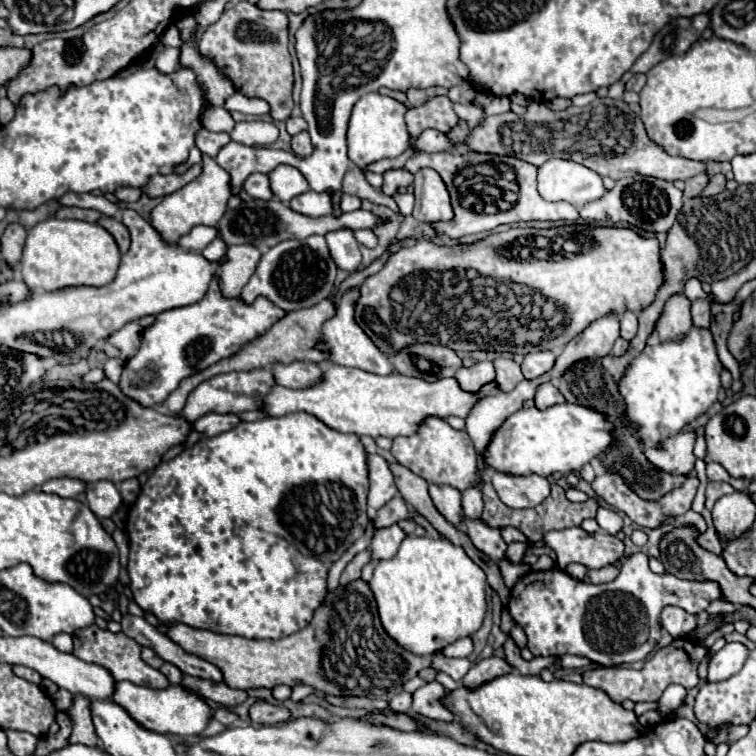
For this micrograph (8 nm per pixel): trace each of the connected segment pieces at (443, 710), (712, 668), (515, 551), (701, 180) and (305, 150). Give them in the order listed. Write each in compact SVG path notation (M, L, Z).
M428 682L424 686L420 686L412 698L412 710L420 716L432 718L432 720L440 720L440 722L452 722L454 714L446 708L446 704L442 702L442 698L446 696L446 688L440 682Z
M726 644L708 666L708 682L724 682L740 672L744 660L748 656L748 648L742 644Z
M512 542L512 544L508 544L508 550L506 550L508 560L520 562L526 556L526 550L528 550L528 542Z
M702 172L702 174L686 180L684 194L686 194L688 198L696 198L696 196L702 194L702 190L704 190L706 184L708 184L708 176Z
M300 132L296 136L292 136L292 150L296 156L310 156L312 154L312 144L310 144L310 136L308 132Z

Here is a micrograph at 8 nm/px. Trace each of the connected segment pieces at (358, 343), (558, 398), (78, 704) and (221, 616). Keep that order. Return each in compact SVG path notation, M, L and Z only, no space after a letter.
M352 288L352 290L348 290L348 292L340 298L336 316L324 324L324 348L330 350L330 360L336 362L336 364L362 368L362 370L368 370L368 372L374 372L374 374L390 374L390 372L392 372L392 364L390 364L388 356L382 354L382 352L372 344L372 340L360 330L360 326L356 326L356 322L354 322L356 290L358 290L358 288Z
M544 384L544 386L540 386L540 390L536 392L536 408L538 410L546 410L546 408L550 408L550 406L556 406L556 404L564 404L566 400L564 400L564 396L560 394L560 390L554 386L554 384Z
M74 694L72 704L66 710L66 716L72 722L72 734L70 744L84 744L84 746L98 746L98 736L92 726L92 708L90 700L82 694Z
M308 412L264 418L258 422L242 422L240 426L236 426L236 430L228 430L212 438L202 438L198 444L186 448L176 458L162 462L148 476L148 484L144 484L136 504L132 506L132 514L128 514L128 576L136 604L164 624L186 624L200 630L236 634L244 638L284 638L306 628L308 604L322 604L326 594L326 578L330 566L324 566L324 562L334 564L364 534L366 526L370 524L370 518L366 516L368 484L368 452L360 442L360 436L340 434Z

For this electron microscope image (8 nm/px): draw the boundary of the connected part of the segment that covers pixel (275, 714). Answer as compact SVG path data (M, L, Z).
M256 702L250 706L250 718L256 724L262 726L274 726L284 722L290 716L290 712L284 706L274 706L274 704L266 704L266 702Z

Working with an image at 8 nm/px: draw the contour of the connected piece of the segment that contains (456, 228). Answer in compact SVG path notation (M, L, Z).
M464 150L460 154L422 152L418 156L412 156L404 164L404 170L416 174L416 170L424 166L436 170L450 192L454 218L448 222L430 222L432 230L448 238L462 238L468 234L492 230L500 224L514 224L526 220L576 220L578 218L576 206L568 202L548 202L540 198L536 190L536 166L520 158L484 154L484 152L480 154L474 150Z

